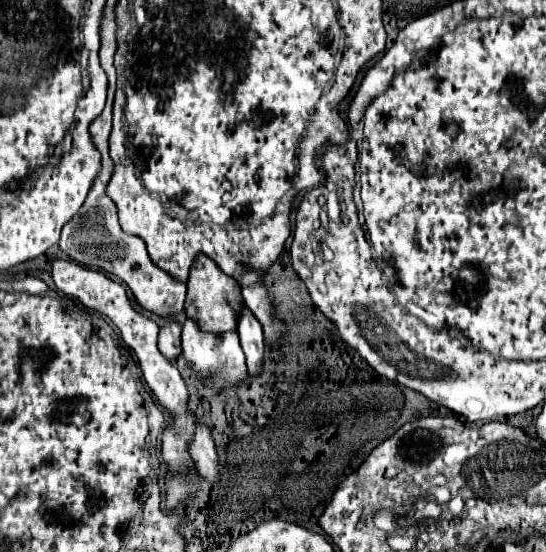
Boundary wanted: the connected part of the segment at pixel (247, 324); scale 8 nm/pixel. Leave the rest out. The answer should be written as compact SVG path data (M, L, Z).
M243 309L239 317L239 341L243 347L243 353L247 357L247 371L251 377L257 377L263 371L263 355L265 355L265 343L263 343L263 331L259 321L253 317L249 309Z

